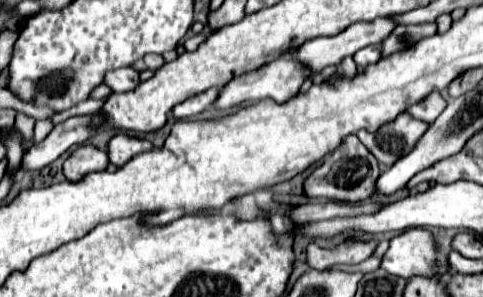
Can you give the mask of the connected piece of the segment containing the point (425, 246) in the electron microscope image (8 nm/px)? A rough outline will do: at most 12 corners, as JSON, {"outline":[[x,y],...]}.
{"outline":[[428,229],[390,241],[380,269],[398,277],[450,269]]}

